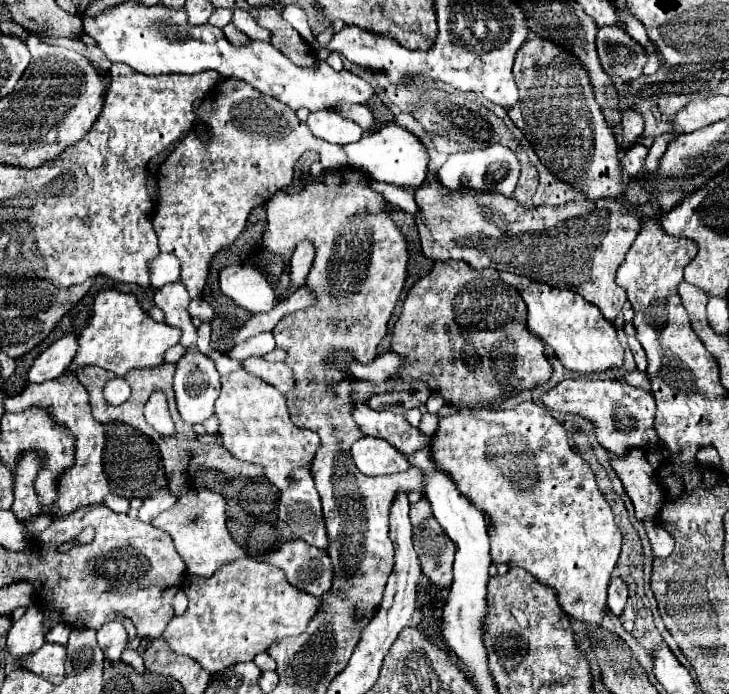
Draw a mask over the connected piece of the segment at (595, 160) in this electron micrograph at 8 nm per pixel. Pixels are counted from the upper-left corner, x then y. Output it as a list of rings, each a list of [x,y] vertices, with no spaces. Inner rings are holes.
[[[530,34],[528,40],[522,44],[522,48],[516,54],[516,62],[512,68],[514,82],[520,90],[518,104],[510,106],[506,112],[512,118],[512,122],[526,134],[528,142],[534,146],[540,160],[562,180],[572,182],[574,186],[580,186],[586,198],[618,198],[624,194],[626,182],[620,176],[620,162],[618,162],[618,148],[614,140],[614,130],[608,126],[600,104],[596,102],[596,96],[590,86],[588,70],[584,64],[566,48],[554,44],[552,40],[546,40],[538,34]]]

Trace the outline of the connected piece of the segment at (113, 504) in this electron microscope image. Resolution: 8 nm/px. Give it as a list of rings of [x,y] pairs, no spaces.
[[[108,494],[104,498],[104,506],[108,506],[114,512],[128,512],[128,508],[130,508],[128,500],[122,498],[122,496],[118,496],[118,494]]]

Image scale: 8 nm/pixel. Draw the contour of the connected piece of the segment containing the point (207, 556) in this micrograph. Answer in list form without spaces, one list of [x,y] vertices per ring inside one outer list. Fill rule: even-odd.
[[[207,488],[194,489],[186,492],[178,498],[178,502],[158,514],[150,524],[154,528],[160,528],[168,532],[176,544],[178,554],[184,558],[188,566],[188,574],[210,578],[214,572],[218,572],[224,564],[234,562],[238,558],[246,558],[248,554],[230,538],[226,530],[226,499],[222,494]]]

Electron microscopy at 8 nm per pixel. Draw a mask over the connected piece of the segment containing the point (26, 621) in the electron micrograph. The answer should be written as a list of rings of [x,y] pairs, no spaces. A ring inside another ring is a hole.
[[[32,604],[26,608],[26,614],[12,624],[6,640],[6,650],[20,662],[24,656],[34,654],[42,644],[42,610]]]

